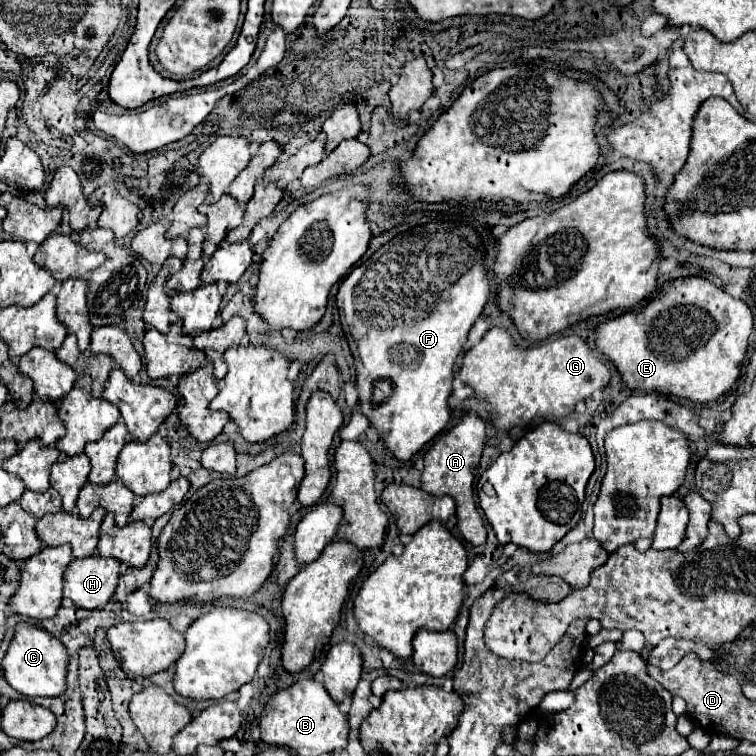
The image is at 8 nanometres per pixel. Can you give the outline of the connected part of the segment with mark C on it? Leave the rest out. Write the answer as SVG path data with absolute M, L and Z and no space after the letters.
M18 623L14 639L4 655L2 669L4 669L6 681L18 693L28 697L58 697L66 691L68 663L70 663L68 649L58 637L30 623Z

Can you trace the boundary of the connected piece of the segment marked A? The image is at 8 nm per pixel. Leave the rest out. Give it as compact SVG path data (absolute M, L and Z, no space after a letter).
M476 413L466 415L456 427L440 435L432 447L424 453L424 471L422 471L422 489L432 495L450 495L458 507L458 529L466 541L472 545L482 545L486 541L484 519L474 503L474 475L480 465L480 455L484 449L486 423Z

